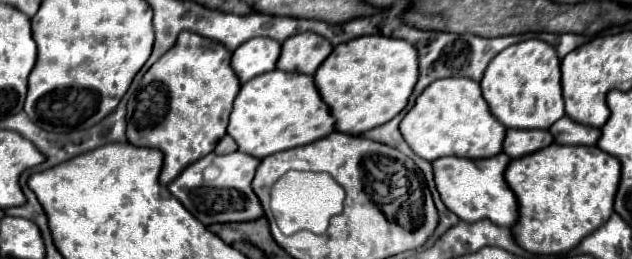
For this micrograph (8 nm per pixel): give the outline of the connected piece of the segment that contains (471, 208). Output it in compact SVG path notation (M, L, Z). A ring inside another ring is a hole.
M499 152L497 156L491 158L437 158L433 162L433 176L435 176L435 186L441 194L443 204L457 214L465 222L479 222L479 220L491 220L497 226L513 226L517 220L517 200L511 188L507 186L503 172L509 164L509 156Z

